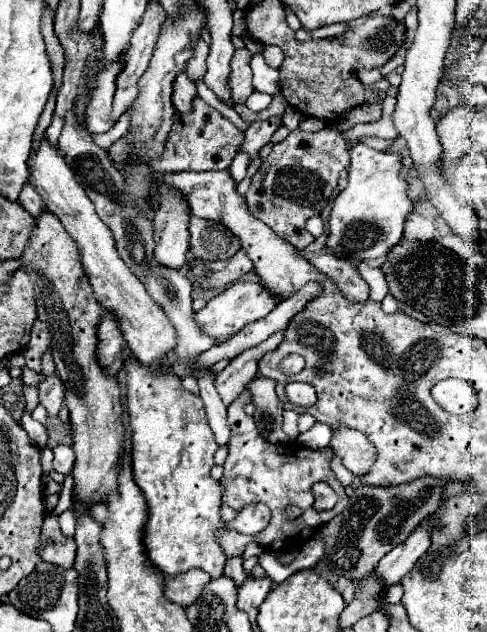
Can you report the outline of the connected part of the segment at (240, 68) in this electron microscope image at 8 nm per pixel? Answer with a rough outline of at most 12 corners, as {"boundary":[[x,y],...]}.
{"boundary":[[248,48],[232,58],[228,86],[234,104],[244,104],[254,92]]}

